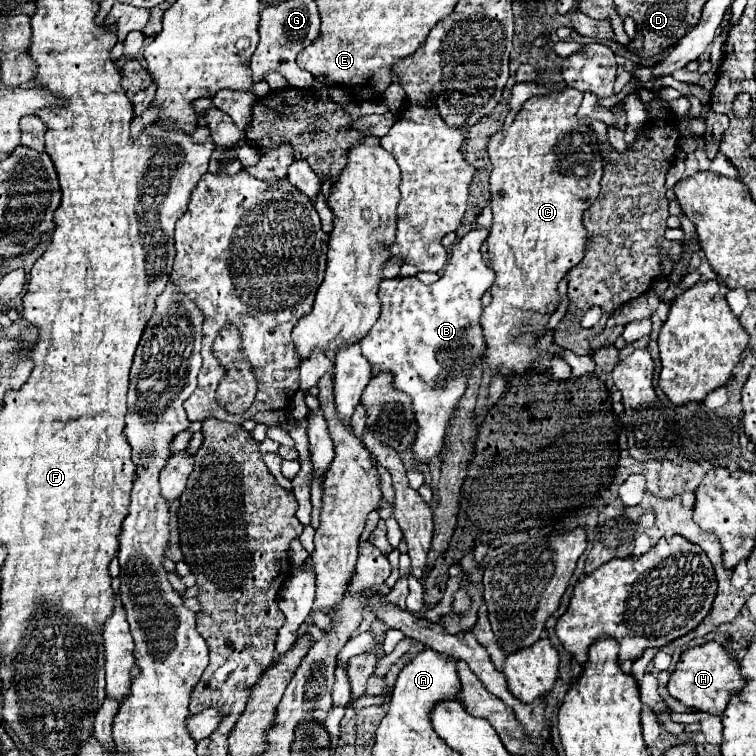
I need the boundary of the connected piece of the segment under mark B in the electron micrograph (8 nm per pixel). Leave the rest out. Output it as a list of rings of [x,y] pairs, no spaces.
[[[470,230],[452,248],[454,252],[444,268],[442,278],[430,286],[424,286],[416,276],[382,280],[378,288],[378,298],[382,304],[380,318],[370,328],[368,336],[364,336],[364,340],[360,342],[362,354],[372,364],[372,368],[392,374],[392,388],[402,390],[412,398],[412,414],[418,430],[414,442],[410,444],[410,454],[418,464],[428,464],[432,458],[436,458],[442,452],[452,412],[466,392],[472,368],[486,354],[486,340],[480,326],[480,316],[482,316],[480,298],[494,282],[494,272],[482,262],[482,252],[480,252],[480,246],[484,244],[486,236],[488,230]]]

